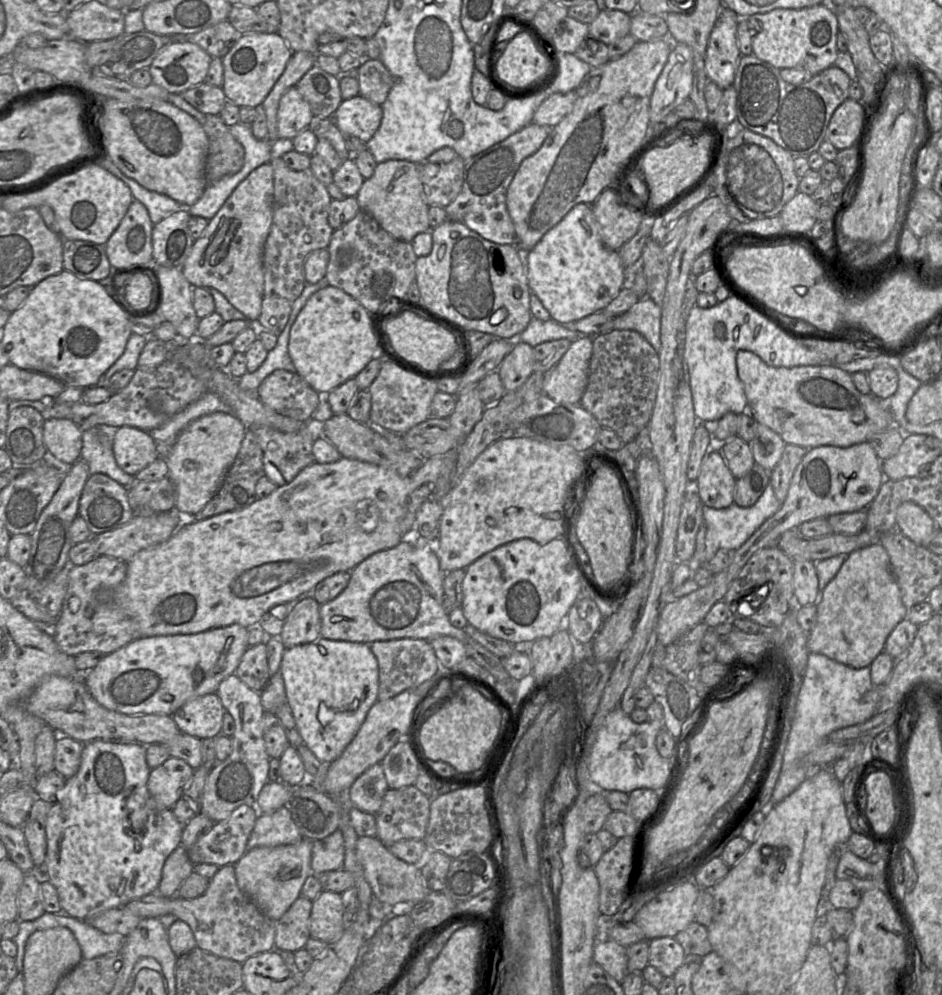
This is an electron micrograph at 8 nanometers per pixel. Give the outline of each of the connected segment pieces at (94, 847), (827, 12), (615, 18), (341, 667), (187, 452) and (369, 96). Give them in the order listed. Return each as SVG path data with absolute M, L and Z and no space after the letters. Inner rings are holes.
M93 740L83 744L84 748L81 755L79 770L74 776L66 779L63 789L58 793L57 800L52 804L49 810L46 820L46 856L44 866L40 870L44 871L42 877L48 879L56 888L61 909L73 918L88 920L106 910L122 908L130 901L157 891L162 878L162 869L165 860L178 846L181 845L183 824L181 824L174 816L172 809L159 809L148 791L147 782L151 769L146 762L147 746L139 743L104 740ZM138 789L142 789L145 797L148 799L148 801L146 801L148 811L147 821L144 826L140 824L139 818L137 821L136 810L134 810L134 803L132 802L132 800L139 800L140 795Z
M823 4L801 9L776 8L747 18L752 53L778 69L803 69L812 75L834 66L839 25L835 12Z
M603 9L588 25L588 36L609 45L630 33L630 25L630 14Z
M320 637L311 643L286 648L279 671L284 681L287 704L304 744L320 761L333 762L352 741L368 711L378 700L378 662L370 644L332 641Z
M232 413L207 414L190 422L171 449L161 455L168 466L167 476L175 486L175 510L182 516L192 519L217 493L239 452L246 430L247 427Z
M364 58L357 69L359 95L367 100L382 105L393 86L393 77L382 61Z

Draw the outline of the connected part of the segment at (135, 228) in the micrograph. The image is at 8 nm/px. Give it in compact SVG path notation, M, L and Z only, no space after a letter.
M133 200L105 243L105 252L113 269L153 262L153 225L146 207Z

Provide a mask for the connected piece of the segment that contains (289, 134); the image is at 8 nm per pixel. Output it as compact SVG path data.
M290 88L283 94L279 102L278 138L292 140L309 128L313 116L310 105L297 88Z

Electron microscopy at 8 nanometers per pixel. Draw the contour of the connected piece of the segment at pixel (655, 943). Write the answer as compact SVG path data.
M660 937L649 941L649 962L664 977L673 977L682 965L685 953L674 937Z

